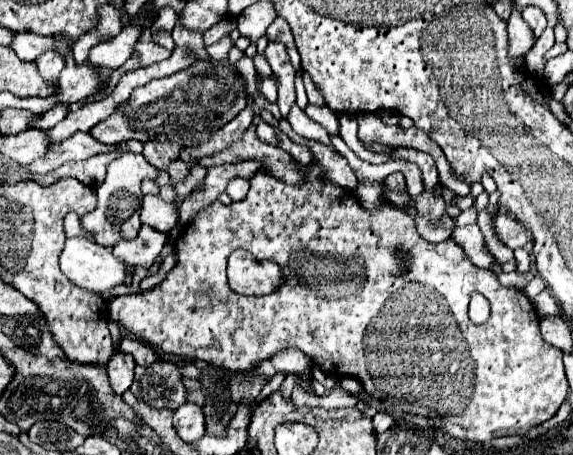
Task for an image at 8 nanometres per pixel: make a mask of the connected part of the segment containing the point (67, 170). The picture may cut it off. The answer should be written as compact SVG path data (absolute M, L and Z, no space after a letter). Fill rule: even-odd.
M114 151L114 153L106 153L106 155L94 155L90 159L86 159L84 163L74 163L74 161L68 161L64 163L62 167L46 173L46 175L30 175L32 181L40 183L40 185L52 185L54 181L62 179L62 177L74 177L78 181L82 181L84 185L92 187L92 189L98 189L104 179L106 179L106 167L112 159L116 159L120 153Z

